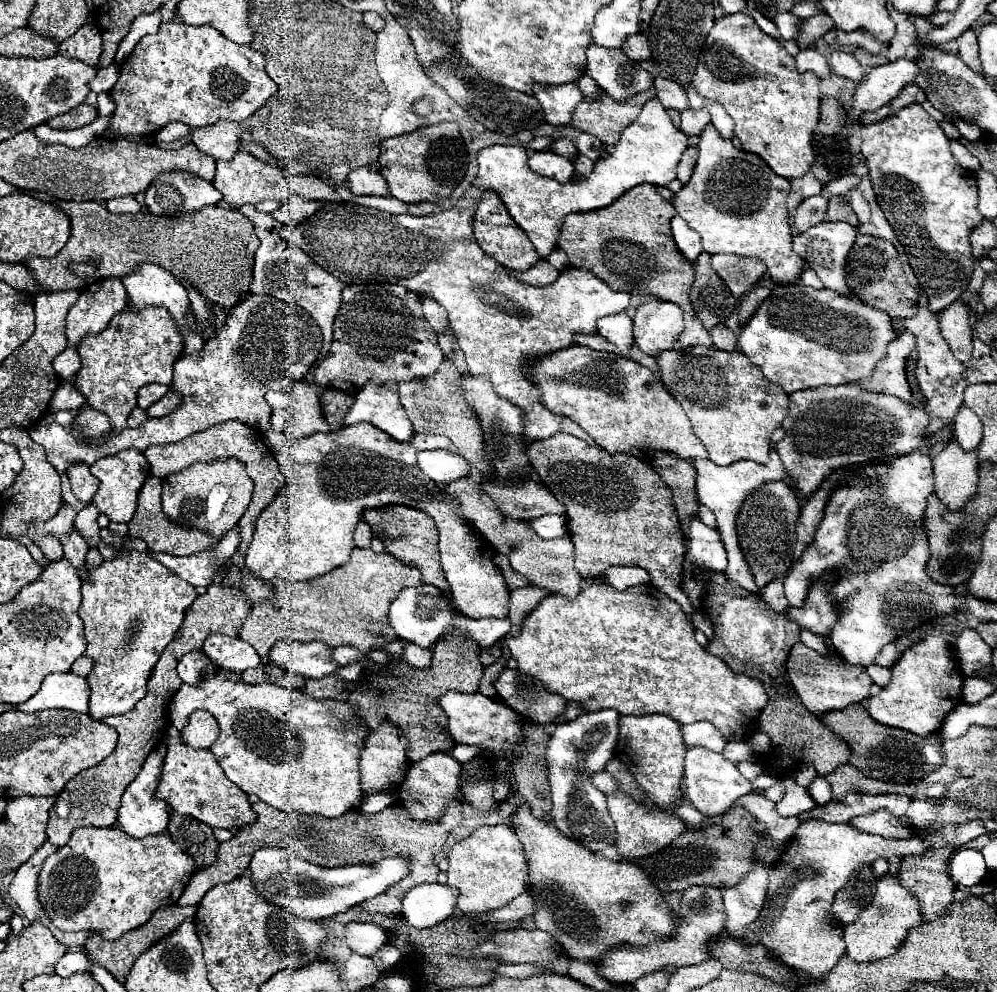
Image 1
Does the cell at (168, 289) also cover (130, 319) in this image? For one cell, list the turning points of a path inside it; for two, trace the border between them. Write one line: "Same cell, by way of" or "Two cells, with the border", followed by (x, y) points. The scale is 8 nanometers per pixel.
Two cells, with the border (129, 303), (132, 304), (134, 309), (156, 306), (166, 308), (171, 312), (174, 321), (180, 327), (180, 333), (185, 339), (182, 355)

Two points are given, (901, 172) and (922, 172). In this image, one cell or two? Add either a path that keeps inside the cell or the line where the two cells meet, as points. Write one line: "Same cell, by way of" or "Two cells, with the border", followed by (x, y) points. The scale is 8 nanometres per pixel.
Same cell, by way of (913, 175)

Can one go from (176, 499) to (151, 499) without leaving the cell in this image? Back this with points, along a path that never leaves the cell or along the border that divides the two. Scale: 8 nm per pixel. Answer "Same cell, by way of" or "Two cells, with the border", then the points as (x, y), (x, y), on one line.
Two cells, with the border (162, 479), (161, 504), (163, 512), (168, 516), (168, 519), (184, 527), (204, 530), (220, 539)

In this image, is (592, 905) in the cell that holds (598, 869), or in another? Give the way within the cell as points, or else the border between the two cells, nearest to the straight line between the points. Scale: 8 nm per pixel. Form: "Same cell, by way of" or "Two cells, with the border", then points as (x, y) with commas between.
Same cell, by way of (594, 887)

